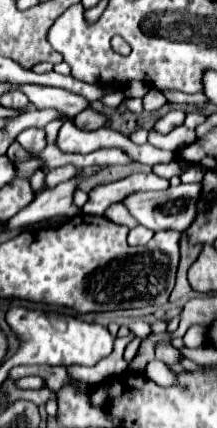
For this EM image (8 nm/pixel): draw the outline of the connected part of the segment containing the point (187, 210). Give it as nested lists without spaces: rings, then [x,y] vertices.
[[[179,184],[171,186],[161,192],[139,192],[123,200],[123,204],[129,208],[129,212],[143,224],[145,228],[151,228],[153,232],[157,230],[179,230],[185,232],[197,216],[197,202],[201,196],[201,184]]]

